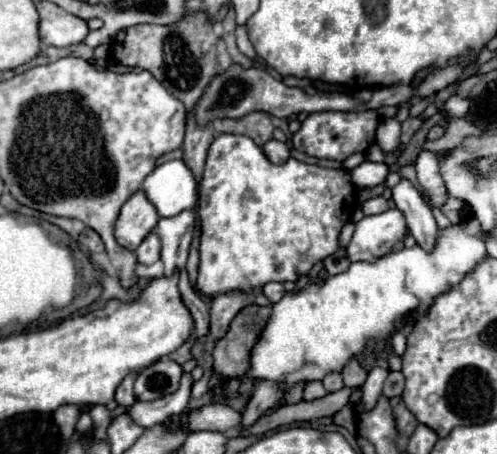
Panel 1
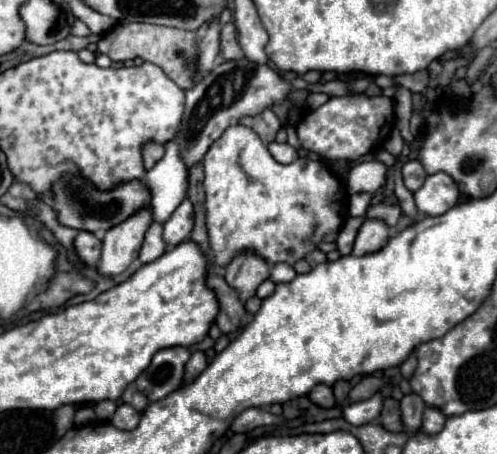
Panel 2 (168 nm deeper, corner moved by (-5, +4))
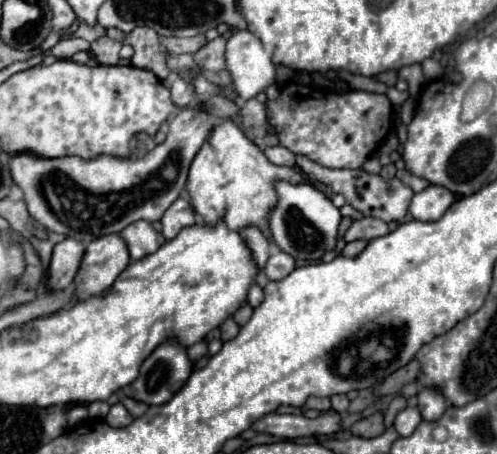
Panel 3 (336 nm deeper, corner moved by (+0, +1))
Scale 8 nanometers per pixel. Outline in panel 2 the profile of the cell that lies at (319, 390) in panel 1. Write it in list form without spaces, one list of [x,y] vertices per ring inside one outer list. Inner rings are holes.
[[[318,384],[314,386],[314,390],[310,392],[310,400],[322,408],[332,408],[336,402],[334,402],[334,394],[332,394],[332,388],[326,386],[326,384]]]

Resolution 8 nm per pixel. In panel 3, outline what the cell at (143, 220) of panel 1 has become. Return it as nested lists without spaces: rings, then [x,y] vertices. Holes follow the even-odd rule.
[[[119,233],[93,239],[87,245],[79,273],[75,277],[77,295],[101,295],[107,291],[119,273],[129,265],[129,249]]]

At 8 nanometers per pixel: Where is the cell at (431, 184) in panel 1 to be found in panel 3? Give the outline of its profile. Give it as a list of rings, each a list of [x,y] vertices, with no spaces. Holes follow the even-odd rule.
[[[429,185],[421,193],[413,195],[409,213],[419,221],[437,221],[437,217],[441,217],[441,213],[445,213],[453,201],[455,195],[449,189],[441,185]]]

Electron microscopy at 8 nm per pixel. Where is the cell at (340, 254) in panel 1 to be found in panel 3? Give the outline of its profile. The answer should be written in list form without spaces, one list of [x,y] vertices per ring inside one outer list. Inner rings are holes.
[[[363,217],[363,219],[357,219],[351,223],[351,227],[345,231],[343,239],[345,243],[351,243],[355,239],[377,239],[377,237],[383,237],[385,233],[389,233],[389,225],[381,219],[375,219],[375,217]]]

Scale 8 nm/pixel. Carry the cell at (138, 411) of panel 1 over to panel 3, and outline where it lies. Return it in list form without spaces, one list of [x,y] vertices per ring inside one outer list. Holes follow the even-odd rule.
[[[201,341],[201,343],[195,343],[193,347],[189,347],[187,349],[187,355],[189,355],[189,361],[195,365],[203,355],[207,353],[207,343],[205,341]]]

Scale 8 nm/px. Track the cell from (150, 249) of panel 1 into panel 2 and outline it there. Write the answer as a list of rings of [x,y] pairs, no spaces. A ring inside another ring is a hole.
[[[152,222],[146,236],[144,236],[144,244],[140,248],[140,262],[144,262],[144,264],[154,262],[164,252],[166,252],[166,244],[162,240],[162,224]]]

